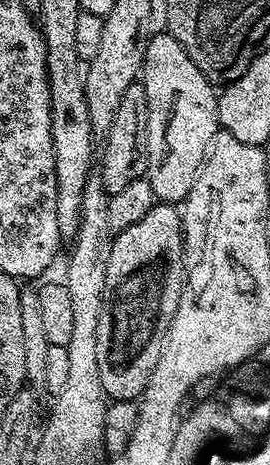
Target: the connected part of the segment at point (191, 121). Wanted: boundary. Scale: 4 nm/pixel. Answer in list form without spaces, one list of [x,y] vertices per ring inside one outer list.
[[[160,31],[147,43],[143,56],[141,80],[145,87],[149,119],[147,120],[147,171],[146,178],[153,187],[156,198],[163,203],[182,203],[187,200],[193,183],[199,178],[199,168],[207,158],[207,149],[211,145],[213,135],[221,128],[219,123],[219,99],[217,89],[207,76],[189,59],[185,47],[177,43],[171,34]]]

